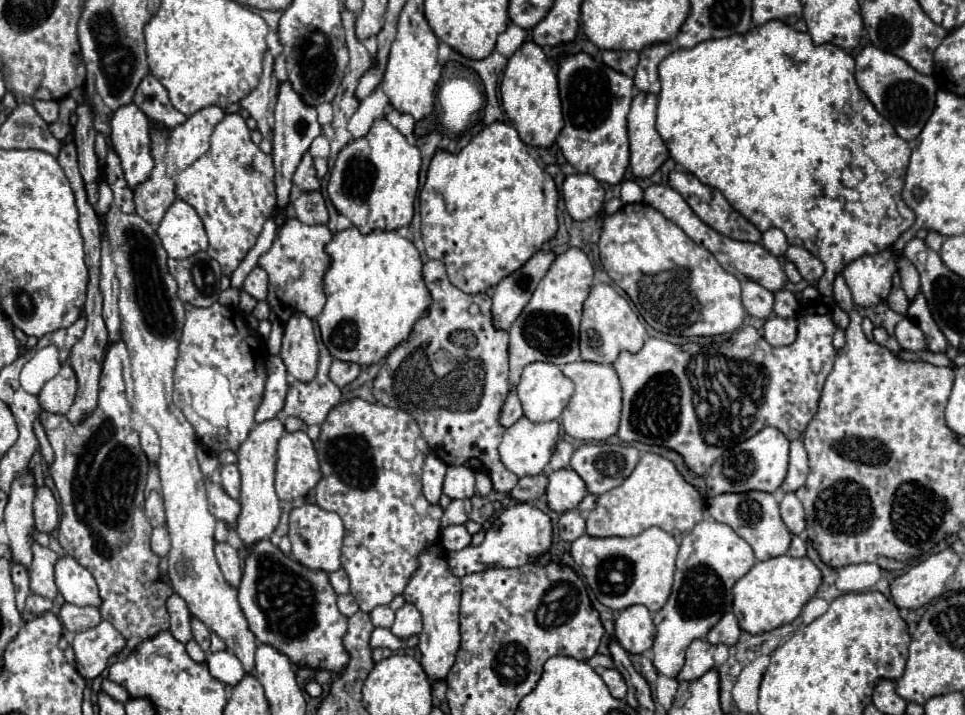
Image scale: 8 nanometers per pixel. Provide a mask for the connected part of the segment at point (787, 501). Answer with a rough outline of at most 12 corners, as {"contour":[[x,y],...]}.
{"contour":[[785,494],[779,508],[793,536],[805,530],[803,506],[795,494]]}

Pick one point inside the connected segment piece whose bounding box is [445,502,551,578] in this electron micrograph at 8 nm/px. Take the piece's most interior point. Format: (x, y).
(526, 533)

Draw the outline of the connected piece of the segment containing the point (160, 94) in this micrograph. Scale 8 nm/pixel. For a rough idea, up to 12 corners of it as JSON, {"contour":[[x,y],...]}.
{"contour":[[153,74],[135,90],[133,102],[157,126],[175,128],[187,118],[173,108]]}

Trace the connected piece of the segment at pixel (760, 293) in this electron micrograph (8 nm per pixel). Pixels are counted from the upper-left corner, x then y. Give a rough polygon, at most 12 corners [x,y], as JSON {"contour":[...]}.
{"contour":[[743,282],[745,310],[769,318],[773,292],[757,282]]}

